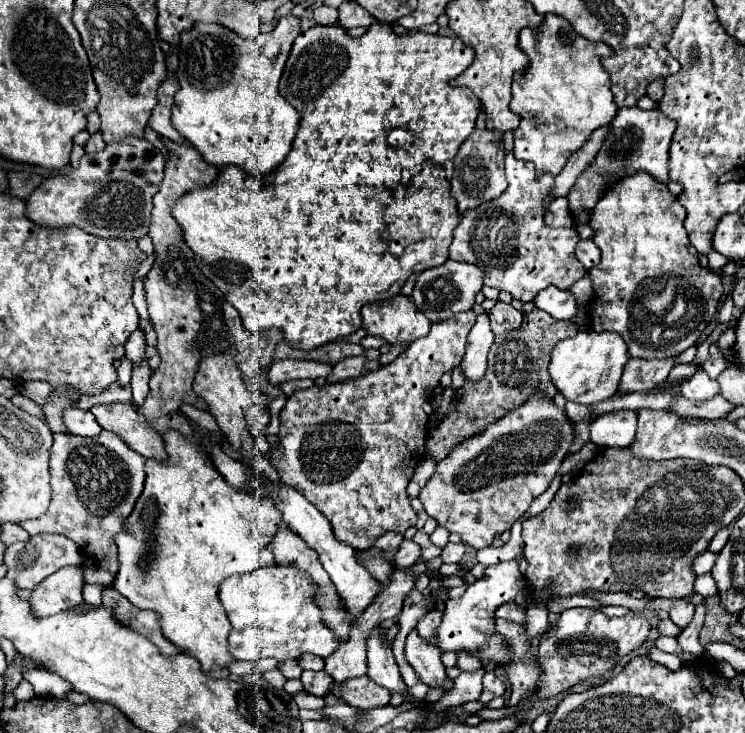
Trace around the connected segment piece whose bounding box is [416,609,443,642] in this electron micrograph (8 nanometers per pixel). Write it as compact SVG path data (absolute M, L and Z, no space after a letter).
M434 609L419 620L416 625L417 632L425 641L433 640L435 632L441 623L443 613L439 609Z

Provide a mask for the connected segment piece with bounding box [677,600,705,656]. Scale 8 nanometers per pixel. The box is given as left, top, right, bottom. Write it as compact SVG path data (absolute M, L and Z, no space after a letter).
M705 600L697 606L691 624L689 624L689 626L679 634L679 638L677 638L677 640L679 640L679 646L681 646L683 650L691 652L693 656L699 656L699 654L703 652L703 648L701 648L701 644L699 644L699 640L697 640L697 636L699 636L699 632L701 632L701 626L703 626L703 620L705 620Z

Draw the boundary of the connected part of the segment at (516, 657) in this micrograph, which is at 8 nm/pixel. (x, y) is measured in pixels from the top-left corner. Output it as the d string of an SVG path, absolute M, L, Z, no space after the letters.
M497 618L495 630L507 642L511 642L513 662L509 666L503 666L503 670L507 672L507 678L513 688L513 694L511 694L507 706L517 706L521 696L529 696L531 692L535 692L541 670L531 656L531 644L529 644L529 638L525 636L521 624Z

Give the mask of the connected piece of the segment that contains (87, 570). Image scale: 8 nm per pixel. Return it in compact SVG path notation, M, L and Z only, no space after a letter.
M83 566L83 578L87 584L101 584L101 586L109 586L113 582L113 576L97 566Z

